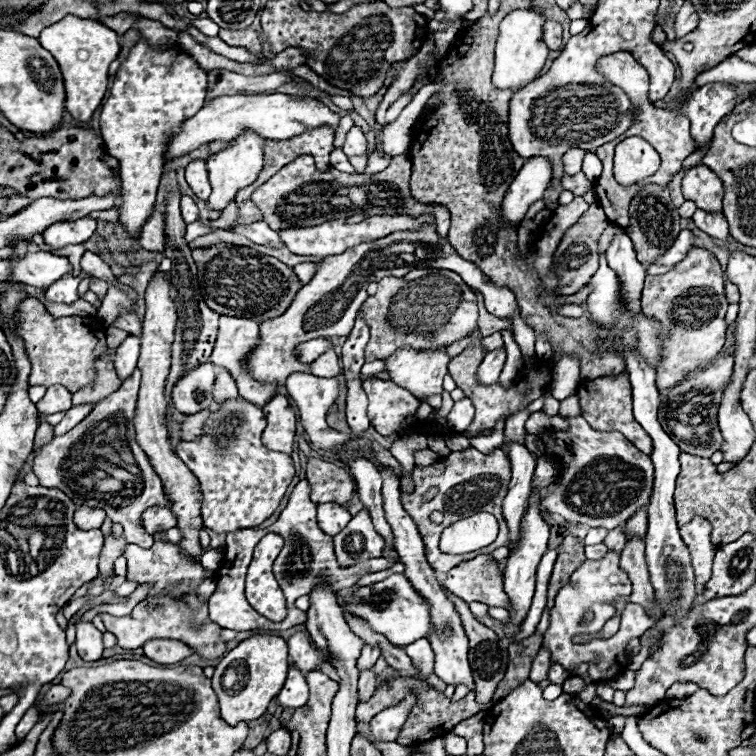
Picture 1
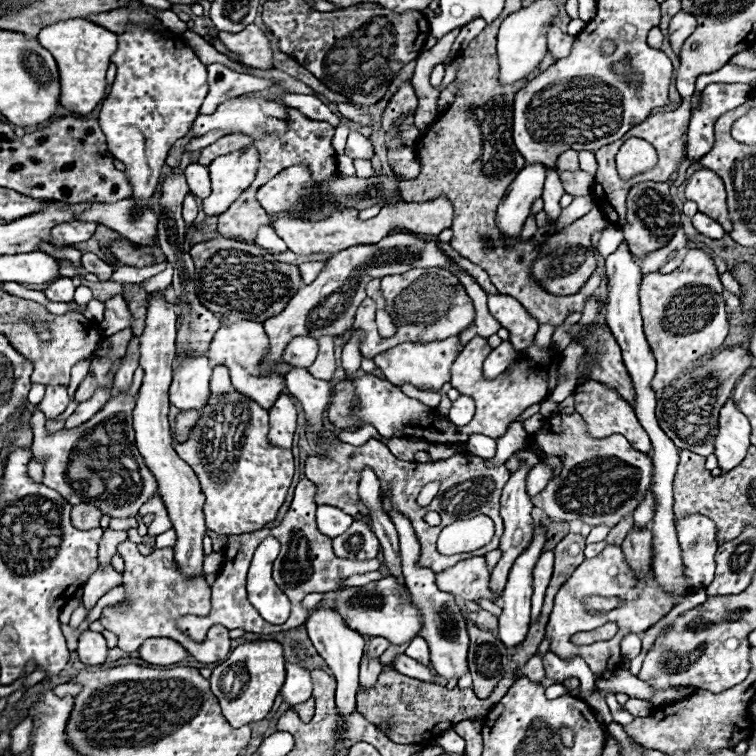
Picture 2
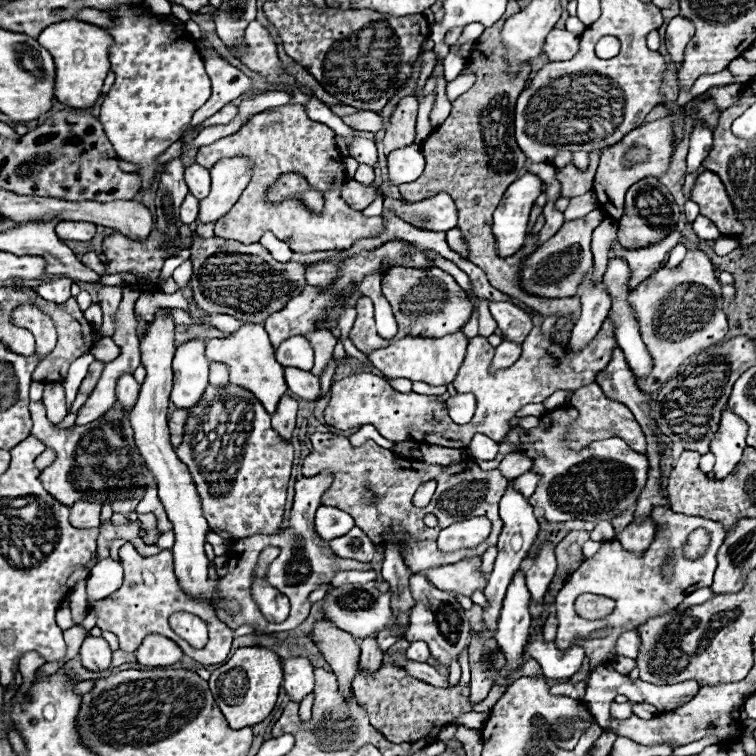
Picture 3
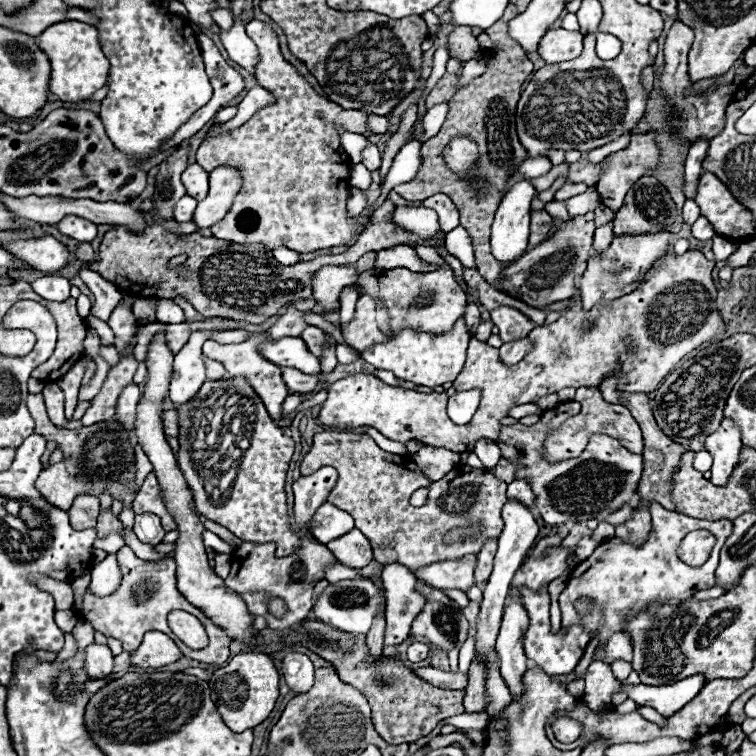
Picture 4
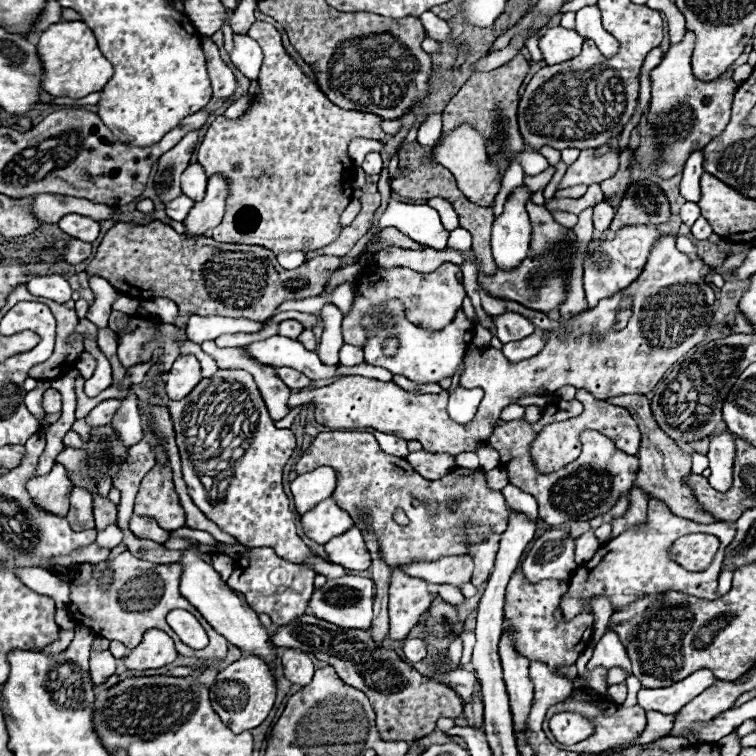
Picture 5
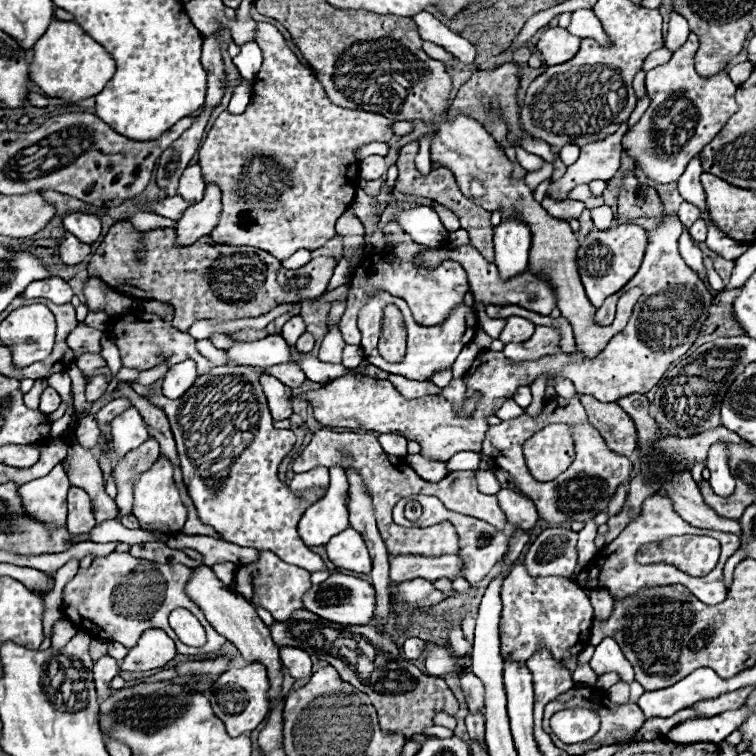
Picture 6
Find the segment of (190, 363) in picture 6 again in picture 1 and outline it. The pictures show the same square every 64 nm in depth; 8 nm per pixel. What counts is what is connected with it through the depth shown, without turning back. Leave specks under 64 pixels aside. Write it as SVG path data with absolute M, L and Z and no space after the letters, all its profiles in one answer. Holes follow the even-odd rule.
M206 362L204 366L192 370L192 374L184 374L180 382L176 382L174 394L174 408L182 414L196 414L212 406L214 396L214 366Z

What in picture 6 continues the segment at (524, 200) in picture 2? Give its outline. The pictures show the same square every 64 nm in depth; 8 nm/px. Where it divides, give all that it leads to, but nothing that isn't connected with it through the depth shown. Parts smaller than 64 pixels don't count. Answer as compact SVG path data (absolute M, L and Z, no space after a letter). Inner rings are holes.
M520 218L502 220L494 228L494 264L504 278L512 278L512 274L518 274L524 266L528 266L530 238L530 228Z

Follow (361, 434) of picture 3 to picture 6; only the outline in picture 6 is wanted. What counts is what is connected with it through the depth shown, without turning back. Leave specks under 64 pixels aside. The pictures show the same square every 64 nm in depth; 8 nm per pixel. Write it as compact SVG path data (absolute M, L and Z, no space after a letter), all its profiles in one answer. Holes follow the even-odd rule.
M380 434L378 440L380 440L384 452L388 452L392 456L400 456L400 458L406 456L406 442L408 442L406 438L396 436L396 434Z

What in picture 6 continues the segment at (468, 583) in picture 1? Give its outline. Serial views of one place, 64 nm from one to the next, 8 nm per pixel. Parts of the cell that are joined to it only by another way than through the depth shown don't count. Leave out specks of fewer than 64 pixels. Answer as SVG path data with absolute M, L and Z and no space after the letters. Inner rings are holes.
M396 556L390 560L390 578L400 582L400 578L428 578L436 582L440 578L454 580L456 576L464 576L464 562L458 556L440 556L440 558L424 558L424 556Z

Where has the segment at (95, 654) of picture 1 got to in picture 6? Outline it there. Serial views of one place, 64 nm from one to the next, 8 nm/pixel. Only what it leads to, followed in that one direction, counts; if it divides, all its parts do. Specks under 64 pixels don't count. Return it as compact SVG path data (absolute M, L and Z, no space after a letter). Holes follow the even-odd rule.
M104 654L102 658L98 658L98 660L94 662L94 668L92 668L92 670L94 670L94 682L96 682L98 694L100 694L100 696L110 694L112 690L108 688L108 684L110 684L110 680L118 674L118 670L120 670L118 662L116 662L112 656Z

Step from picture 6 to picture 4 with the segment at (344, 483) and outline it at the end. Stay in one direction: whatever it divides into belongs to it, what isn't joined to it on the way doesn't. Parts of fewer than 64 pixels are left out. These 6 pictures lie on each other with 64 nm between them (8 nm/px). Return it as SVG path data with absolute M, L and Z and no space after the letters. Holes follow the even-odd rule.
M324 502L316 514L312 516L312 534L318 542L330 542L332 538L340 538L340 534L346 534L354 528L354 520L348 512Z

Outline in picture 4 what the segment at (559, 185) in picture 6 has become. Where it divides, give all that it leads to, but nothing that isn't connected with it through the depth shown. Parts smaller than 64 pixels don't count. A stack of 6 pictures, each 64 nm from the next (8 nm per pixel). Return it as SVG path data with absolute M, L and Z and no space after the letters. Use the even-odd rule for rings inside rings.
M582 156L580 162L570 164L570 182L586 182L588 186L596 184L596 178L600 176L602 164L590 164L586 162L586 156Z

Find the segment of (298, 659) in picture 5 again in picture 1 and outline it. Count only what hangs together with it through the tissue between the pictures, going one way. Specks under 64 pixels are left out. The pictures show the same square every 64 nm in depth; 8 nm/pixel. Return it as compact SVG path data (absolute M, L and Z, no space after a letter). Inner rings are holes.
M294 666L290 668L286 684L284 684L284 688L280 690L280 694L276 698L278 698L278 704L282 708L298 708L298 706L306 704L308 684L306 684L306 678Z

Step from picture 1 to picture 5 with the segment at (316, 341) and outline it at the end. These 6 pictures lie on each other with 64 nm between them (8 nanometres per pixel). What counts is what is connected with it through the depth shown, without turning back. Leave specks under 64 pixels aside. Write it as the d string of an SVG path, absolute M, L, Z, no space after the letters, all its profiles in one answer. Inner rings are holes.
M272 336L272 338L268 338L268 340L260 340L260 342L248 344L248 346L246 346L246 350L248 350L248 354L250 354L252 358L256 358L258 362L264 362L264 364L270 364L270 366L276 366L276 368L278 368L278 366L294 368L294 370L298 370L298 372L306 374L306 376L308 376L308 378L312 378L312 380L324 380L324 378L330 378L330 376L336 376L336 374L342 374L342 376L361 375L368 378L375 378L383 382L390 382L393 378L393 374L390 371L366 364L366 362L352 367L326 366L326 364L322 364L322 362L320 362L320 358L318 358L318 354L316 354L316 352L306 350L306 348L302 346L302 342L292 340L292 338L284 338L284 336Z

